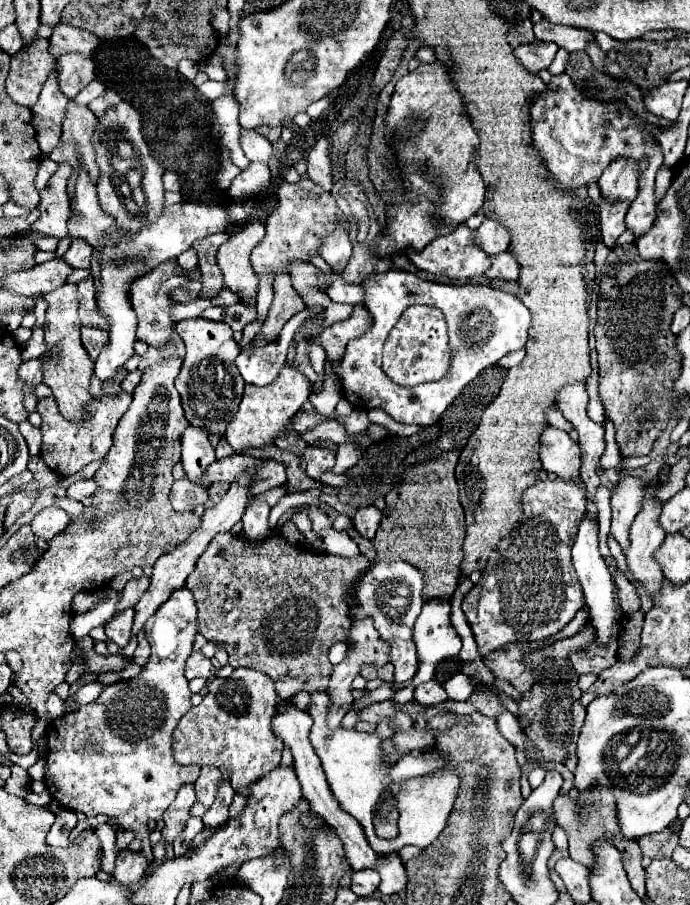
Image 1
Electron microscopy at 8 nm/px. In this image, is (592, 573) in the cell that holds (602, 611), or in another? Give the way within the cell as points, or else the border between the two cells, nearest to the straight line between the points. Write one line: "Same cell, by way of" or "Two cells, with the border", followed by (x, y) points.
Same cell, by way of (599, 592)

